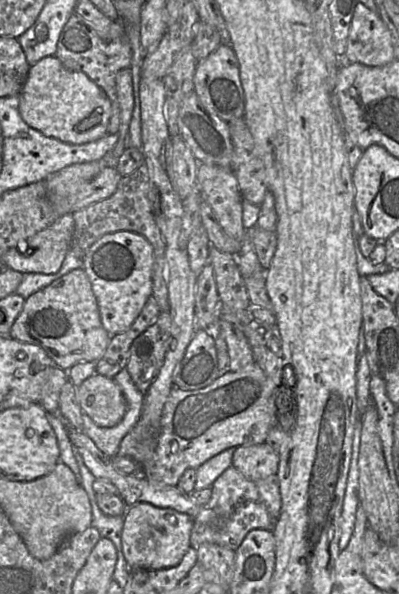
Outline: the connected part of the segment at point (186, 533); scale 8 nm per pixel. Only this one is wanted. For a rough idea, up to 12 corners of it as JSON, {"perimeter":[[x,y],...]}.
{"perimeter":[[128,506],[121,535],[131,569],[177,565],[193,517]]}

